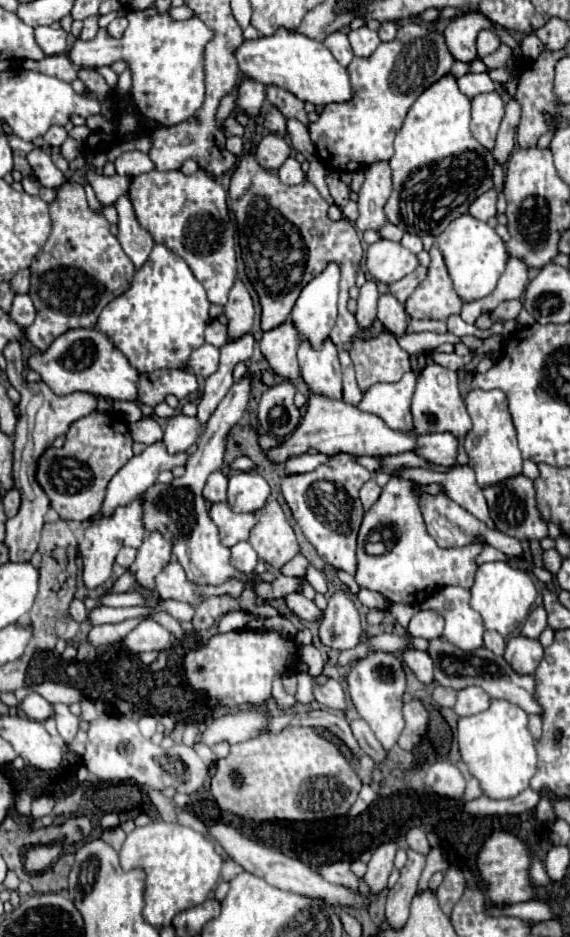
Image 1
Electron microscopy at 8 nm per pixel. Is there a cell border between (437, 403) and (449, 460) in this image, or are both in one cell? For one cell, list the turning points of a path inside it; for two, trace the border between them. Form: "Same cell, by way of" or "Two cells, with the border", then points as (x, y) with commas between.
Two cells, with the border (417, 437), (424, 435), (425, 433), (451, 432), (452, 434), (454, 434), (454, 436), (457, 436), (461, 441)

